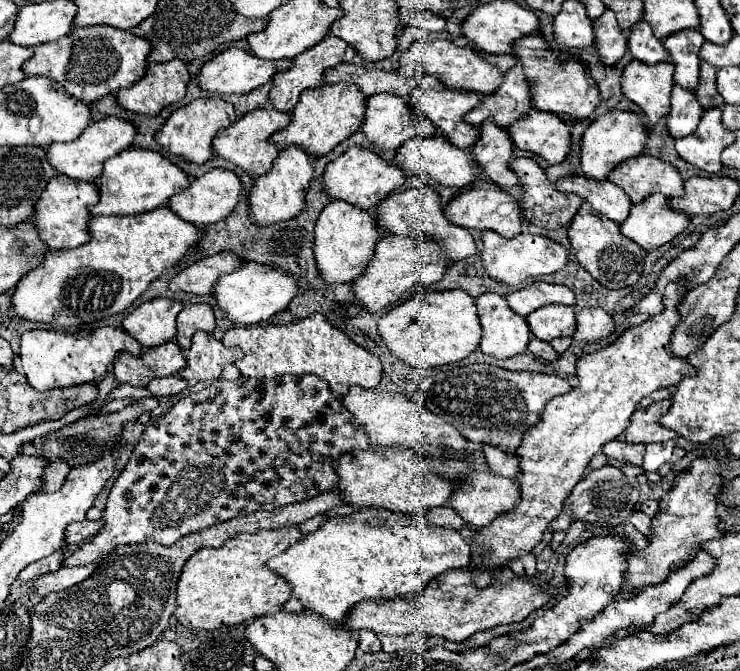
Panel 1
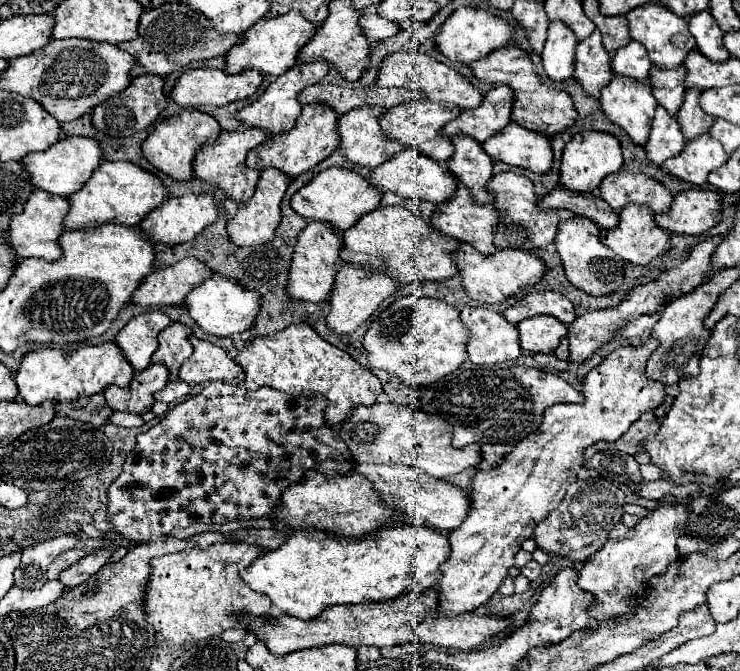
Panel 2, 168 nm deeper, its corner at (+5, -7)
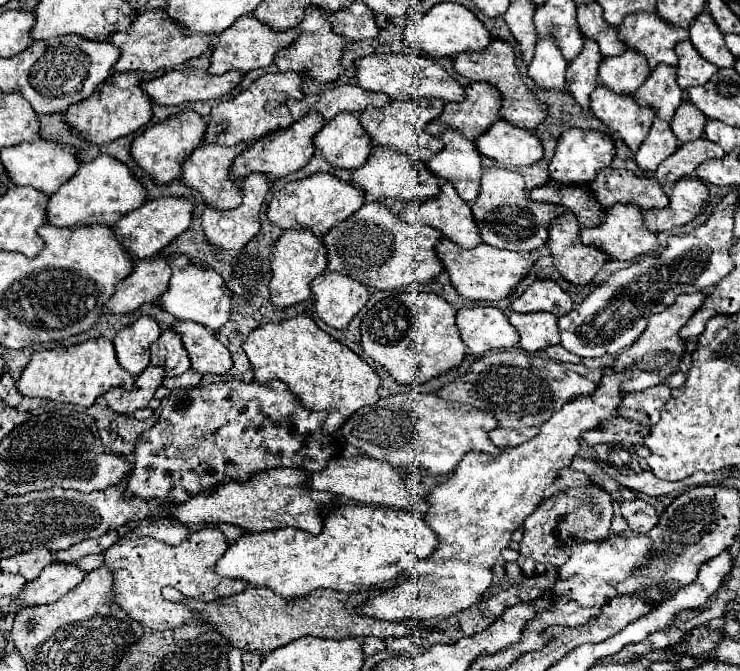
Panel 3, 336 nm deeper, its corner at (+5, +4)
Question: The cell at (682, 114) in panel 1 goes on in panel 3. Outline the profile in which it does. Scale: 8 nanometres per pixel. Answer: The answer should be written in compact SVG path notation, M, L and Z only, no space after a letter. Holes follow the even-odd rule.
M655 117L649 135L645 137L643 145L639 147L635 159L637 165L641 169L649 169L655 171L657 165L667 159L671 153L675 153L675 149L679 147L677 137L671 131L671 125L667 121L663 121L661 117Z

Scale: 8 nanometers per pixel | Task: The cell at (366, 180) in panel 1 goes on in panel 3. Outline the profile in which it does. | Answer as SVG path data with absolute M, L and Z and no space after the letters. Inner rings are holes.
M313 173L305 179L287 183L281 191L277 191L269 203L267 215L273 225L281 229L315 229L317 235L325 235L331 227L339 225L347 217L351 217L365 203L363 191L351 185L349 181L341 181L331 173Z

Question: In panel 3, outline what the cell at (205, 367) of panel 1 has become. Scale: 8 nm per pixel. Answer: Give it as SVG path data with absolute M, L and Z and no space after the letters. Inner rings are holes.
M179 321L173 325L173 329L183 337L183 345L189 353L193 371L223 375L233 367L229 351L207 327L193 321Z

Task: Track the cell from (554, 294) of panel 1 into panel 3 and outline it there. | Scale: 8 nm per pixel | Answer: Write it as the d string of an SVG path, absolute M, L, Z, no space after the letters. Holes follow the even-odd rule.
M543 279L535 281L527 291L511 303L511 309L517 313L531 313L531 311L549 311L555 315L565 315L573 309L571 297L559 287L557 281Z

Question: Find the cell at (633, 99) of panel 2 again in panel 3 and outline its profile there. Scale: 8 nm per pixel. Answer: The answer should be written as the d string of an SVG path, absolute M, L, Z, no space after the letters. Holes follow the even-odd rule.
M597 85L597 89L591 93L591 109L595 117L621 135L633 153L647 137L655 119L653 107L639 105L633 95L613 93L605 85Z

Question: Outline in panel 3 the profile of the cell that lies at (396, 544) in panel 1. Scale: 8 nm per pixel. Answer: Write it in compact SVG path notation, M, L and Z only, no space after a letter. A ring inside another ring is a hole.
M339 505L329 511L319 535L295 527L243 535L221 557L217 573L229 579L247 579L255 587L267 587L281 597L303 597L325 587L351 593L381 585L383 579L409 575L415 563L425 561L437 547L435 531L411 511Z

